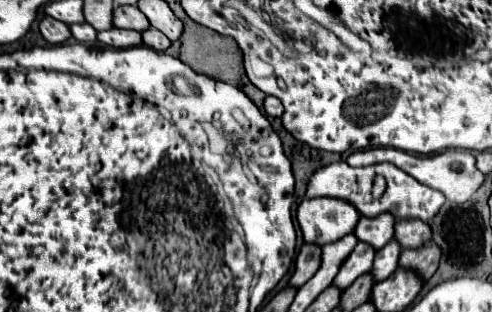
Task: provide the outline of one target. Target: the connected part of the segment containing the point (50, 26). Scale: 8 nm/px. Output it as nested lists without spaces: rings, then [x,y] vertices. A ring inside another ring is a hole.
[[[44,17],[42,21],[40,21],[40,33],[42,33],[42,37],[48,41],[48,43],[64,43],[64,41],[68,41],[70,37],[72,37],[72,33],[70,33],[70,27],[68,25],[62,25],[62,23],[58,23],[56,19],[50,19],[50,17]]]

